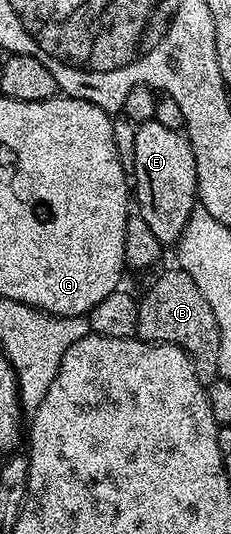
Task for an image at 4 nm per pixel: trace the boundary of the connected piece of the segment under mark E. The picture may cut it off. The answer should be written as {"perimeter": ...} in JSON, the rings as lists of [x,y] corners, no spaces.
{"perimeter":[[[156,119],[139,124],[133,131],[136,132],[132,135],[130,183],[134,188],[135,210],[162,245],[175,245],[186,229],[186,221],[190,221],[198,207],[192,146],[183,130],[167,128]]]}

